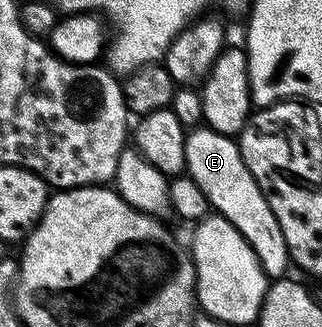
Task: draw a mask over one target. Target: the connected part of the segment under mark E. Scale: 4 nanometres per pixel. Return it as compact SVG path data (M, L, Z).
M207 124L201 125L201 130L189 129L186 134L186 174L205 194L209 207L239 230L255 252L264 274L272 280L281 279L287 275L286 268L290 266L288 245L274 216L273 203L257 184L240 147L235 137L220 134Z

